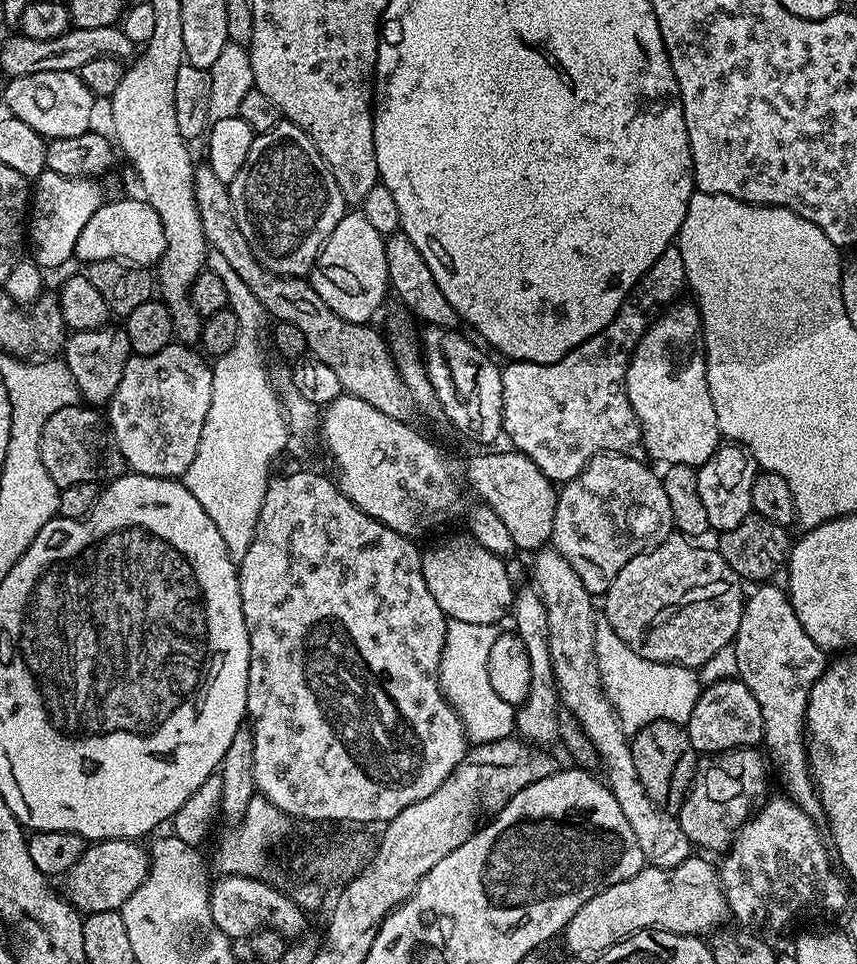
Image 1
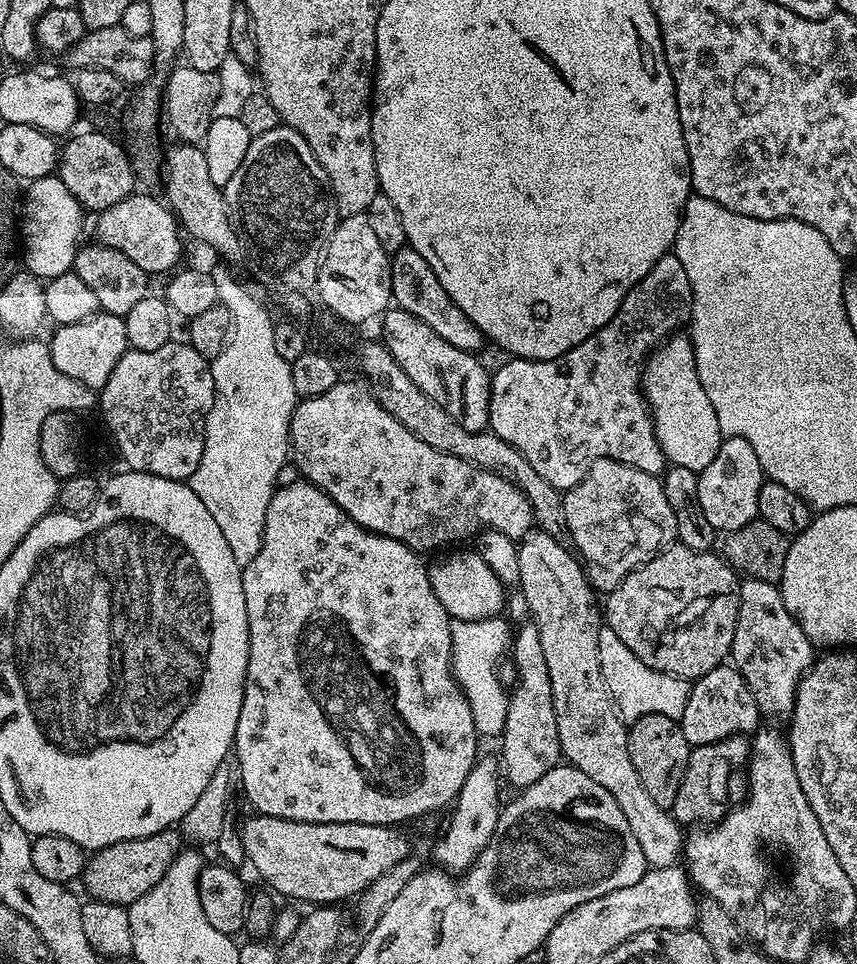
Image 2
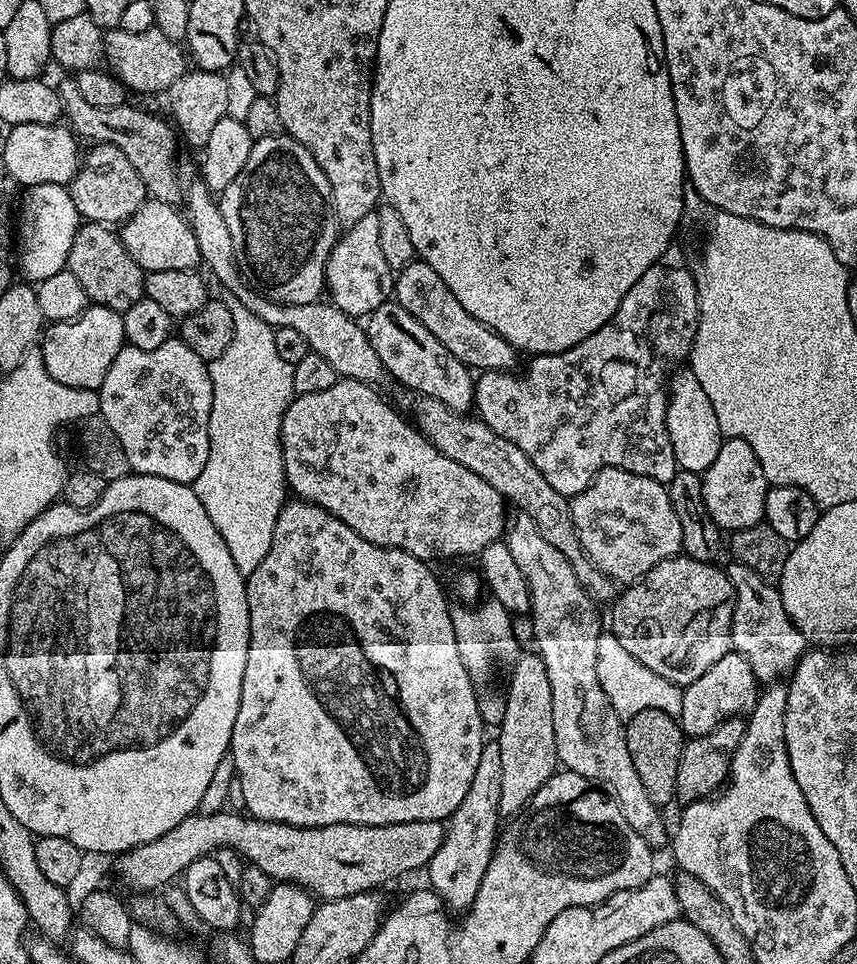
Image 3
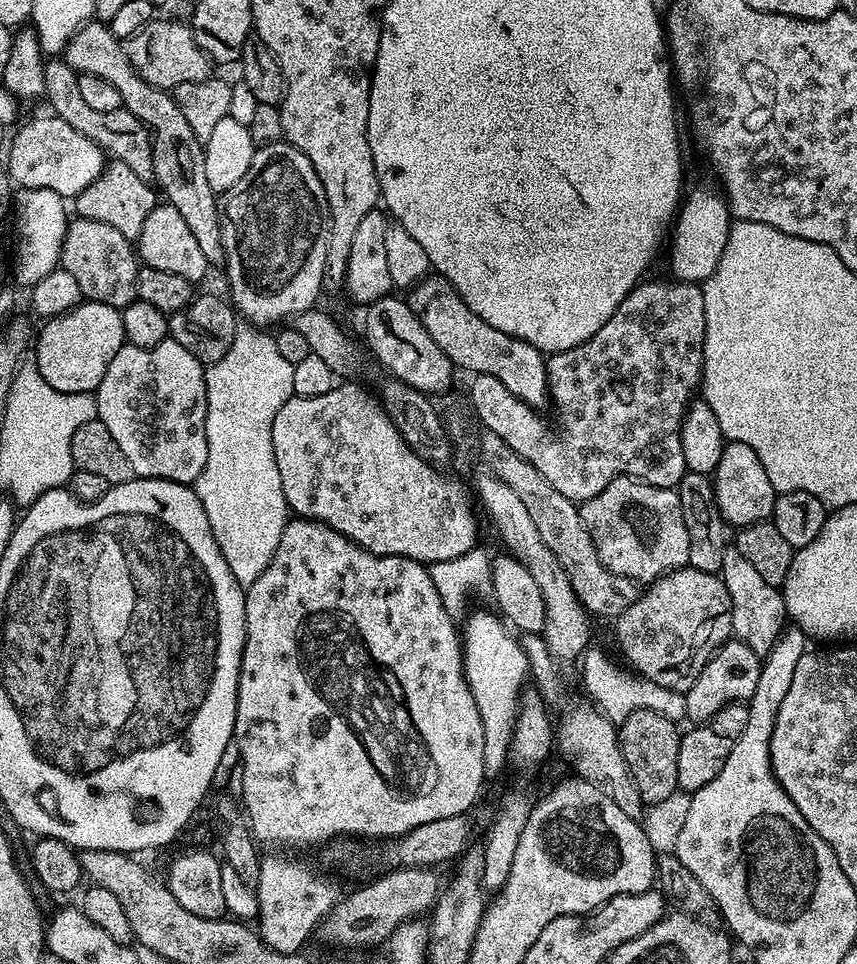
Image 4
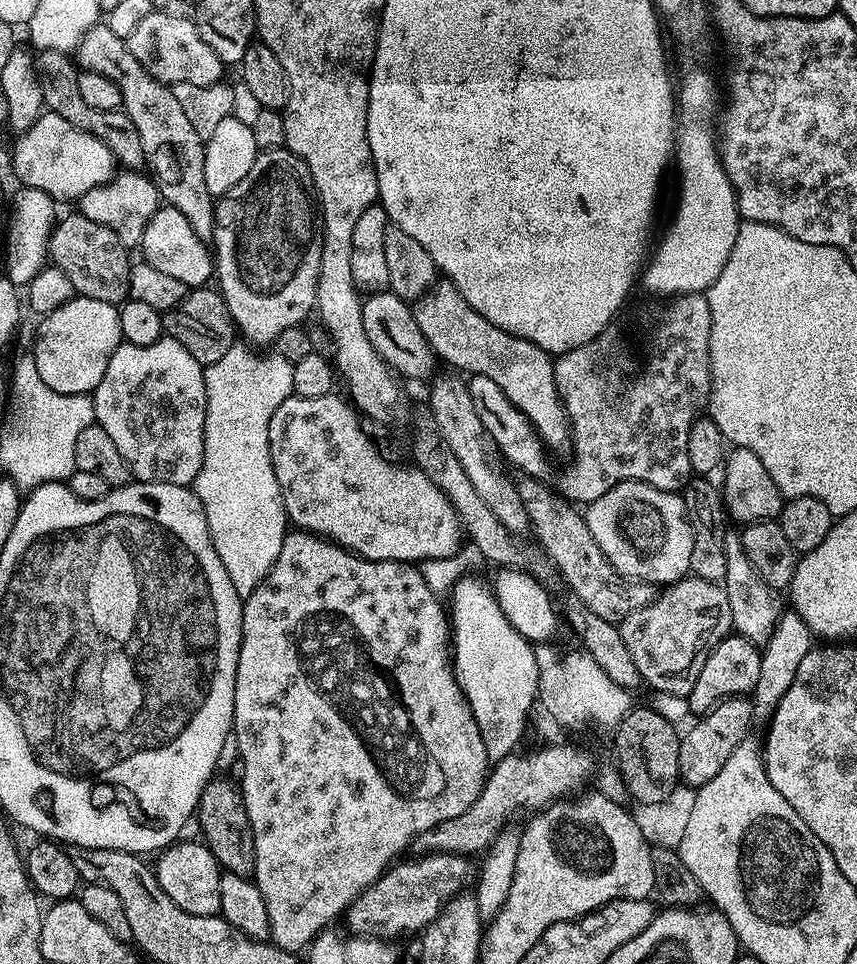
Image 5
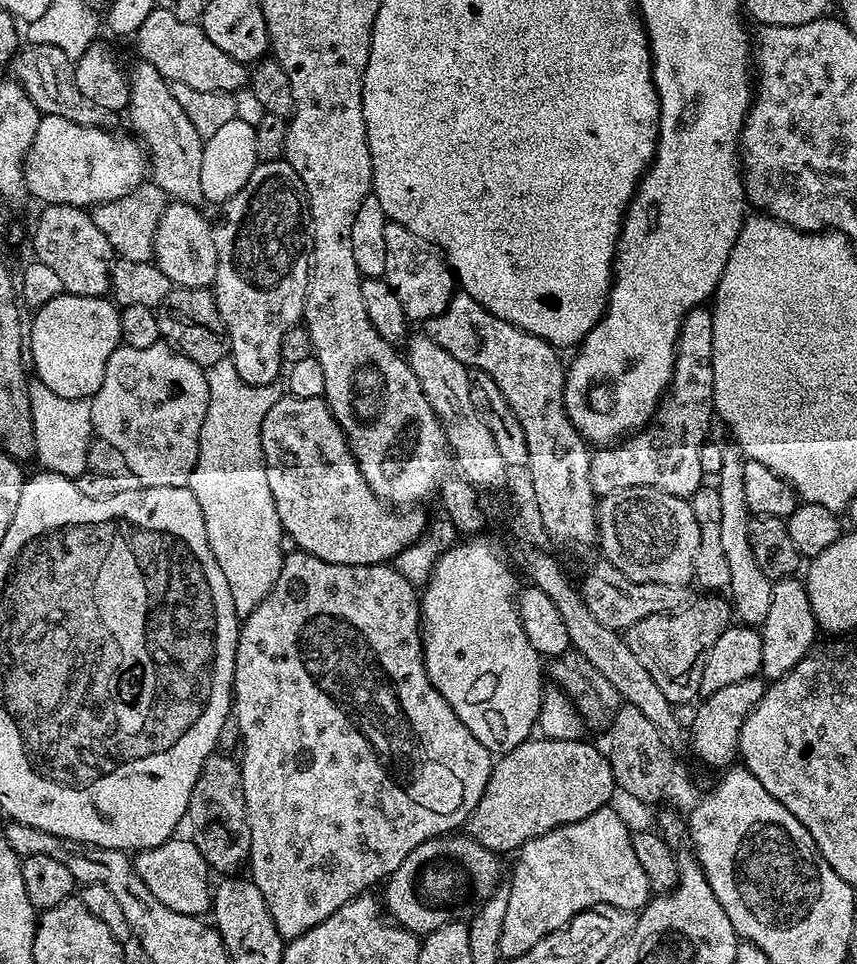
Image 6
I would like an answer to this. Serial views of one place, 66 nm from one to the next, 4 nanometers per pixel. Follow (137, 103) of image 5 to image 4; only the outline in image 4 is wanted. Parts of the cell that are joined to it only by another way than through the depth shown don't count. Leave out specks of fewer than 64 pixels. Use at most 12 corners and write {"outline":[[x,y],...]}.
{"outline":[[107,23],[83,24],[62,59],[106,78],[144,123],[163,199],[209,265],[224,262],[204,144],[175,95],[134,70]]}

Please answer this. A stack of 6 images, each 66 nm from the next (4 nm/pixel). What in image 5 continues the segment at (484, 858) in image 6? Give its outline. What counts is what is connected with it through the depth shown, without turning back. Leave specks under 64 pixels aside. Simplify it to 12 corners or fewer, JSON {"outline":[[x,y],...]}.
{"outline":[[459,852],[393,863],[348,907],[355,933],[419,933],[464,874]]}

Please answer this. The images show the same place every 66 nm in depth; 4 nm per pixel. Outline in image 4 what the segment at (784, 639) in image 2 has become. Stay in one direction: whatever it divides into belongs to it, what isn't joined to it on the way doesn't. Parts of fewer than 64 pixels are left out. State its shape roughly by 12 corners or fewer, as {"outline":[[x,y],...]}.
{"outline":[[724,549],[732,636],[766,654],[786,627],[783,591]]}

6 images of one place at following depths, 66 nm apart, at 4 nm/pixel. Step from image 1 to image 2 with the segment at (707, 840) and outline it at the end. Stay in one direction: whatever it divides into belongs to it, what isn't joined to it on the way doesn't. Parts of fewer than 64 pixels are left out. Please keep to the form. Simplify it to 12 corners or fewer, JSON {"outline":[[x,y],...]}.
{"outline":[[748,736],[693,748],[670,810],[720,820],[748,795]]}

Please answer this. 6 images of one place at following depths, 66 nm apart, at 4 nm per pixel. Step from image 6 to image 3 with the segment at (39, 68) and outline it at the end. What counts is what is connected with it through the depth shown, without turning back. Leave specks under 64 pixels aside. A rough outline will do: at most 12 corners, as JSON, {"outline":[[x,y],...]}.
{"outline":[[72,78],[58,84],[77,137],[118,146],[145,193],[181,203],[178,136],[132,102],[98,110]]}

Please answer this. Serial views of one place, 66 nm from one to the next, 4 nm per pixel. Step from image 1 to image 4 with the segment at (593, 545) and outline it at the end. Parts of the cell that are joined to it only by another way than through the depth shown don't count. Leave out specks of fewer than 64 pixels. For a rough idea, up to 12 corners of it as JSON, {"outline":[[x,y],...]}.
{"outline":[[630,476],[583,501],[615,576],[651,582],[687,565],[680,497]]}

